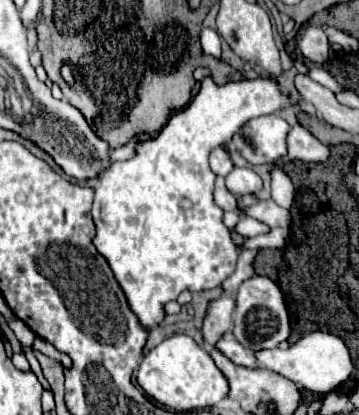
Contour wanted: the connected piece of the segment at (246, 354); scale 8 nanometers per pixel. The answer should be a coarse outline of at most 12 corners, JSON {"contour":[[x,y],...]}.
{"contour":[[227,337],[217,343],[233,363],[259,367],[255,355],[237,339]]}

